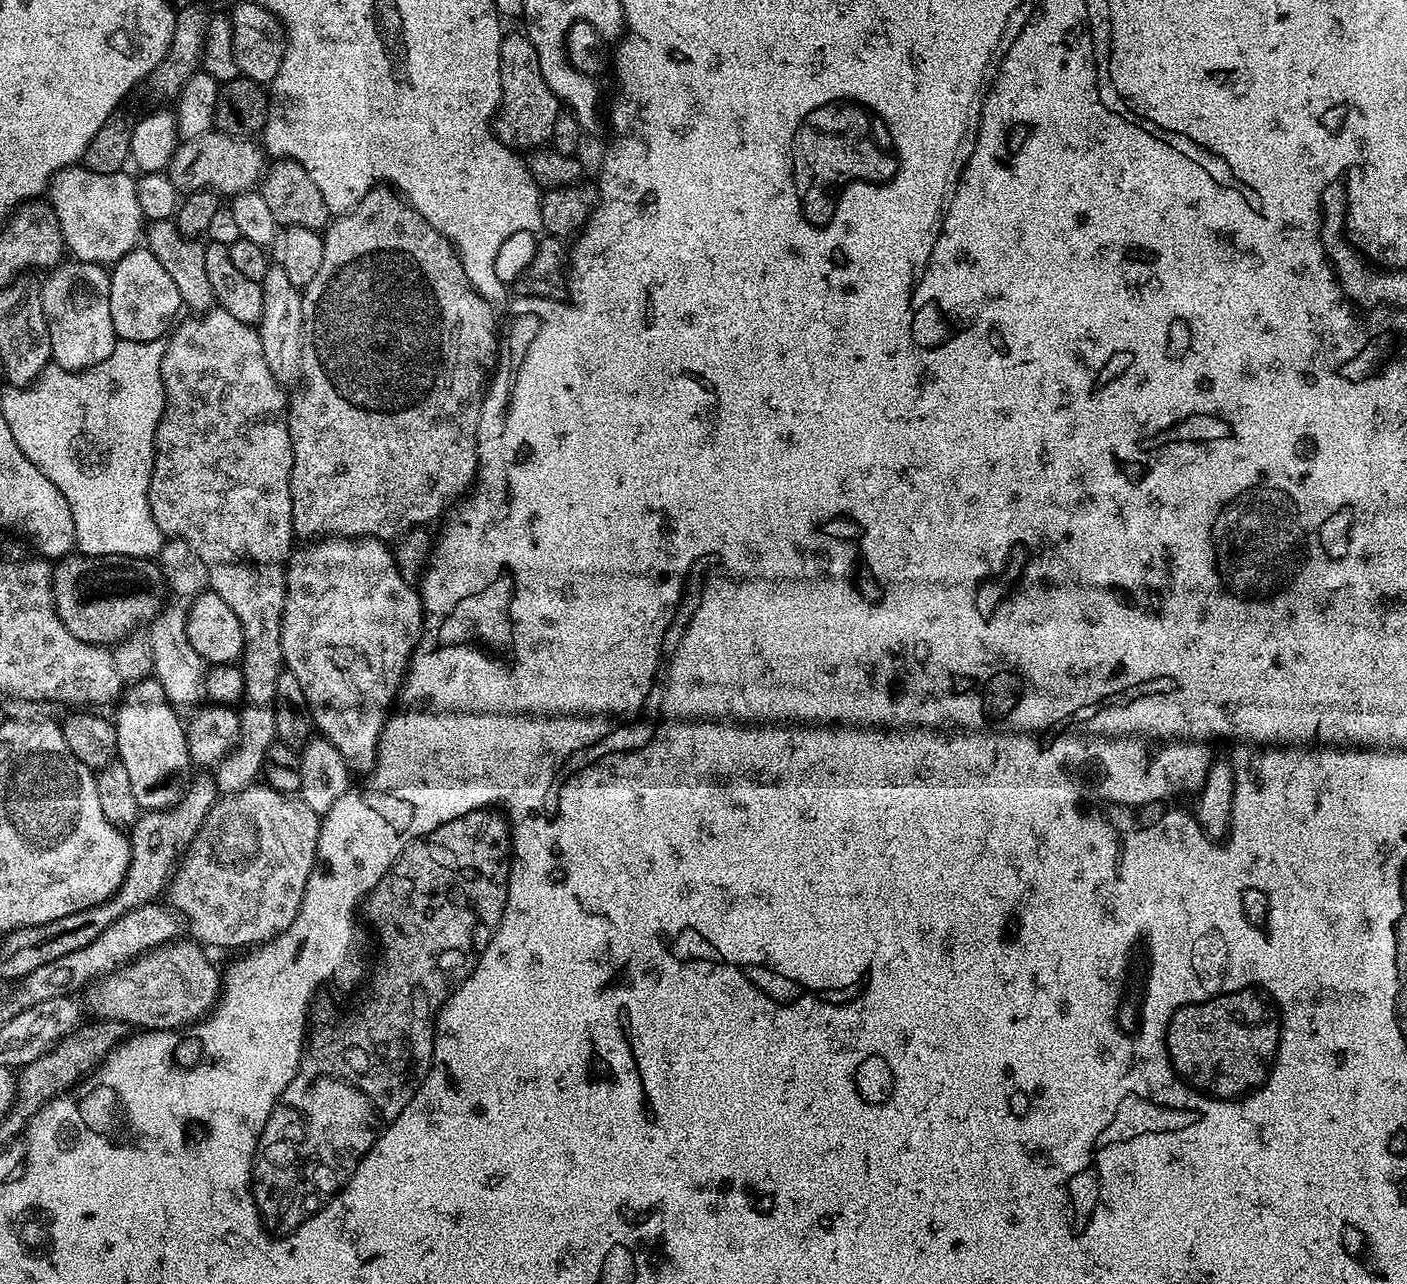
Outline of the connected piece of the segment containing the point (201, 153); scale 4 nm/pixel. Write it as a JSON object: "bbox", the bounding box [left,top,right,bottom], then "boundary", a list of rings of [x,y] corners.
{"bbox":[166,130,266,198],"boundary":[[[213,130],[177,144],[166,173],[180,194],[211,189],[221,197],[235,198],[243,192],[253,191],[263,181],[266,171],[264,160],[266,161],[266,153],[259,143]]]}

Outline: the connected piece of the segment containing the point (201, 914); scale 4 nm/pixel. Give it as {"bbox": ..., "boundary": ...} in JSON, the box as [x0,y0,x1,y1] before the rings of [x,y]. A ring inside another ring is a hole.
{"bbox":[166,788,322,949],"boundary":[[[274,788],[274,794],[278,795],[274,798],[270,796],[274,816],[270,814],[270,834],[266,834],[268,850],[260,850],[260,866],[190,866],[181,859],[172,873],[172,879],[166,889],[167,903],[187,923],[188,920],[192,923],[191,939],[209,949],[247,949],[249,946],[259,946],[265,940],[273,940],[277,934],[284,932],[296,921],[296,915],[302,906],[306,882],[318,866],[316,851],[322,816],[321,813],[310,810],[310,806],[300,799],[299,795],[280,792],[277,788]]]}

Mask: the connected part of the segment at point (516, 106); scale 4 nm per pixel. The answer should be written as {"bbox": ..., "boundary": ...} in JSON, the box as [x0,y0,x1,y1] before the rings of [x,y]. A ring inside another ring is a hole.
{"bbox":[494,35,562,150],"boundary":[[[505,35],[500,44],[500,81],[502,94],[494,117],[496,137],[513,150],[536,150],[547,145],[551,141],[554,122],[560,117],[562,105],[550,86],[546,86],[546,78],[542,78],[542,66],[538,66],[538,50],[534,50],[527,35]]]}

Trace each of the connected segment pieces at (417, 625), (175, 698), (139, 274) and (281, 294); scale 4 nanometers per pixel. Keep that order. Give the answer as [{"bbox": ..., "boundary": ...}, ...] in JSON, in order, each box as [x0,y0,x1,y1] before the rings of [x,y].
[{"bbox":[280,538,424,774],"boundary":[[[320,538],[307,546],[300,546],[288,558],[288,567],[284,573],[286,578],[286,598],[282,610],[282,626],[280,627],[280,641],[282,654],[287,669],[298,678],[302,685],[302,694],[306,694],[310,705],[310,715],[315,727],[320,728],[325,739],[342,754],[353,773],[367,774],[376,765],[376,747],[380,741],[380,732],[384,728],[390,713],[394,708],[394,701],[399,697],[404,678],[408,674],[408,664],[412,661],[412,654],[416,651],[420,635],[424,632],[424,606],[422,596],[413,585],[402,578],[393,549],[383,540],[375,538]]]},{"bbox":[150,603,206,709],"boundary":[[[169,603],[164,611],[150,625],[150,639],[153,644],[155,679],[159,680],[166,698],[177,709],[195,709],[201,699],[205,699],[204,677],[206,662],[194,650],[188,637],[188,608],[185,605]]]},{"bbox":[110,247,182,342],"boundary":[[[151,247],[133,248],[122,259],[111,265],[110,275],[112,277],[110,318],[114,318],[114,330],[117,337],[130,342],[150,342],[161,339],[169,331],[173,321],[177,319],[175,316],[182,312],[182,305],[178,286],[174,286],[170,274],[166,274],[166,266],[158,262]]]},{"bbox":[258,266,304,385],"boundary":[[[279,266],[269,267],[263,282],[264,306],[260,315],[258,331],[266,362],[272,377],[281,385],[299,385],[304,363],[304,319],[302,318],[302,292],[286,278],[286,270]]]}]

